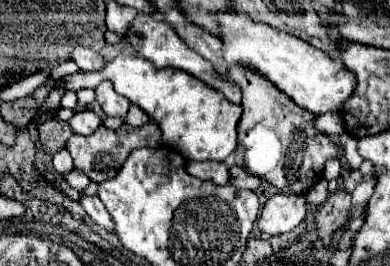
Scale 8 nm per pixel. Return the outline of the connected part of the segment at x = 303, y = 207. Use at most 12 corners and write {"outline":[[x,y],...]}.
{"outline":[[274,194],[264,204],[258,228],[284,234],[308,212],[304,194]]}

